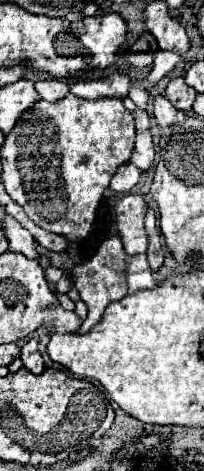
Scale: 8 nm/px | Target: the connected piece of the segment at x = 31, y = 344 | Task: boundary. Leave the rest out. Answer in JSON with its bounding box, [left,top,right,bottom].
[21,338,43,374]

